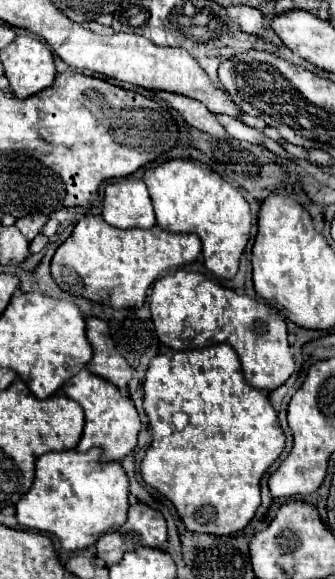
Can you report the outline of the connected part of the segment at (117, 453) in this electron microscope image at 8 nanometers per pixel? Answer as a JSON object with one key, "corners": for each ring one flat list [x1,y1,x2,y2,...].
{"corners":[[84,368,76,376,72,376,62,386,62,390,68,398,76,400,86,414,84,434,82,434,80,444,76,446,78,452,86,452,94,446,100,446,104,450,104,456,102,456,104,460,122,460,126,454,134,450,138,442,138,434,140,434,140,418,134,408,134,402,128,396,122,396,120,390,112,382,100,376,92,376,92,372]]}

